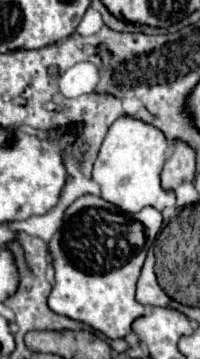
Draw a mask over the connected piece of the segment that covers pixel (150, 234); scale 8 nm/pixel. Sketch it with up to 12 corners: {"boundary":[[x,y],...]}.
{"boundary":[[86,194],[48,242],[48,306],[108,338],[134,300],[160,228]]}

